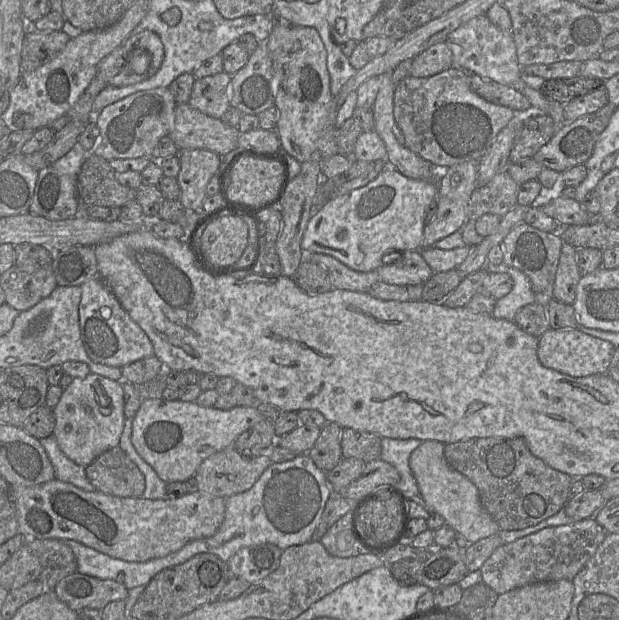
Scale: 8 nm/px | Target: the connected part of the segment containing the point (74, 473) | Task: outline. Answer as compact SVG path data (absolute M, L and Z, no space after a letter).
M53 434L39 441L53 465L56 479L71 483L84 491L96 490L86 477L85 467L73 462L62 452Z

